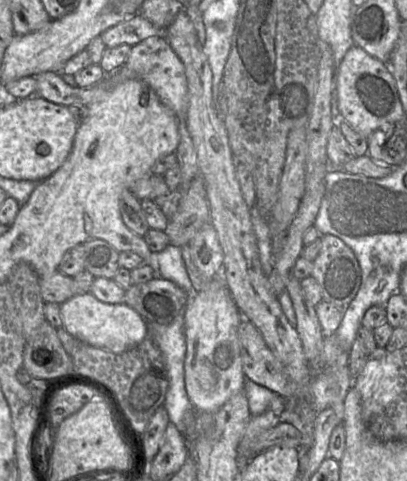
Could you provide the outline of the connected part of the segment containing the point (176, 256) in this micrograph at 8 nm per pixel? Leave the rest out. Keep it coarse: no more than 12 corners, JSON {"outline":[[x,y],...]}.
{"outline":[[169,244],[155,255],[158,276],[188,294],[192,282],[181,247]]}

